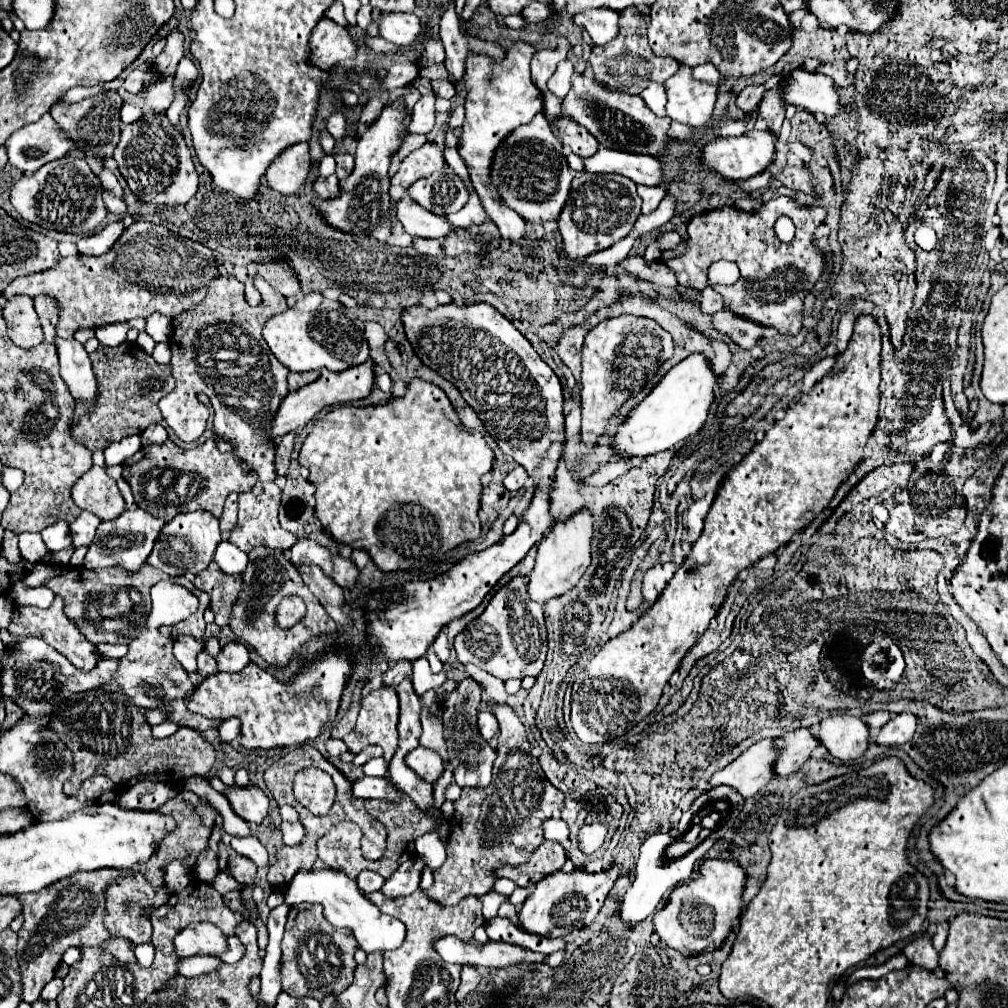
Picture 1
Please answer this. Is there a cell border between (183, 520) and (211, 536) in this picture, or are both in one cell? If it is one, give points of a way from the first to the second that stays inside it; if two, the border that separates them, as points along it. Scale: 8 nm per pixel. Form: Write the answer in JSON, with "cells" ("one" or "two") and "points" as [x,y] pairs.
{"cells":"one","points":[[205,529]]}

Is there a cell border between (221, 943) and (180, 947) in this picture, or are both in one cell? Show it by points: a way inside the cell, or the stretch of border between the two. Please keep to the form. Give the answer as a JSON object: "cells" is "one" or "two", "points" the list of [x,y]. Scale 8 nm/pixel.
{"cells":"one","points":[[200,939]]}

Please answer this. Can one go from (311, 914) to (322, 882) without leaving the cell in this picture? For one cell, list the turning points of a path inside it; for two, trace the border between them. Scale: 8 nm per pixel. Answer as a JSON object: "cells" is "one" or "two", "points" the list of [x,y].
{"cells":"two","points":[[290,908],[293,905],[300,904],[321,904],[324,907],[323,913],[327,921],[330,921],[331,925],[335,927],[350,929],[358,943]]}

